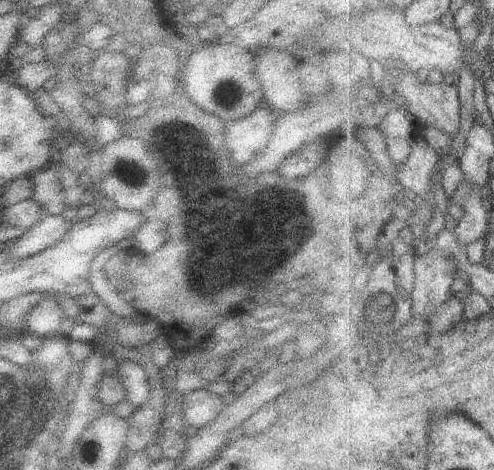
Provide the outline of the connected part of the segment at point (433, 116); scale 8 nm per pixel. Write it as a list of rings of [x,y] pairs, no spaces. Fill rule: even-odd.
[[[399,70],[393,72],[397,76],[394,86],[397,93],[403,100],[403,106],[410,113],[412,118],[419,118],[429,126],[437,126],[443,132],[447,132],[449,136],[455,137],[459,128],[461,128],[461,100],[459,100],[458,86],[452,81],[442,82],[438,84],[419,81],[415,72],[409,70],[408,74],[403,74]]]

